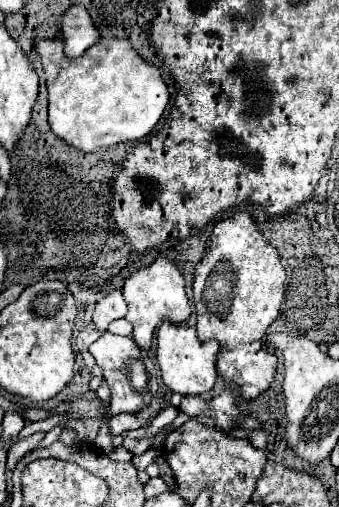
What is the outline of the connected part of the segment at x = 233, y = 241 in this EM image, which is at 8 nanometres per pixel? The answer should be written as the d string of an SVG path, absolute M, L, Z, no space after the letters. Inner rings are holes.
M232 213L232 219L228 217L226 221L220 219L214 223L210 245L194 271L194 305L198 315L196 329L200 341L216 339L220 343L216 369L220 375L232 379L240 387L244 399L258 397L270 387L274 379L276 355L268 353L268 349L262 349L262 337L280 313L284 281L286 271L282 265L282 257L262 235L252 215L248 219L236 219ZM216 263L232 263L232 271L236 271L236 287L232 287L232 307L228 307L228 303L200 303L200 295L204 295L204 279L208 279L208 271L212 271Z

